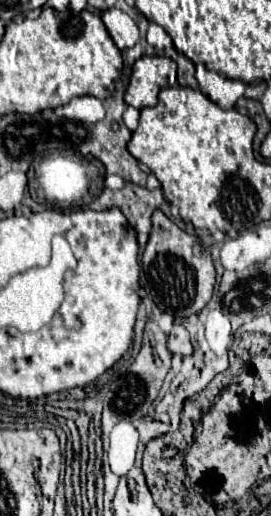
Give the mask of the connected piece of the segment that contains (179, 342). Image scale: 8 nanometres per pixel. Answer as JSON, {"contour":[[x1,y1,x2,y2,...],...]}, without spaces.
{"contour":[[174,325,174,329,168,335,168,349,176,355,192,355,190,335,184,325]]}

